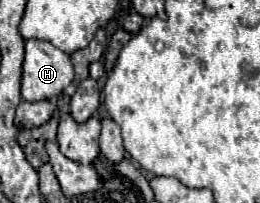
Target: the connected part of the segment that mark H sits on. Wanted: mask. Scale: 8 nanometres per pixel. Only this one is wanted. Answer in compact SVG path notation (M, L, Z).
M29 39L25 43L21 97L25 101L43 101L59 95L73 81L69 55L49 41Z

